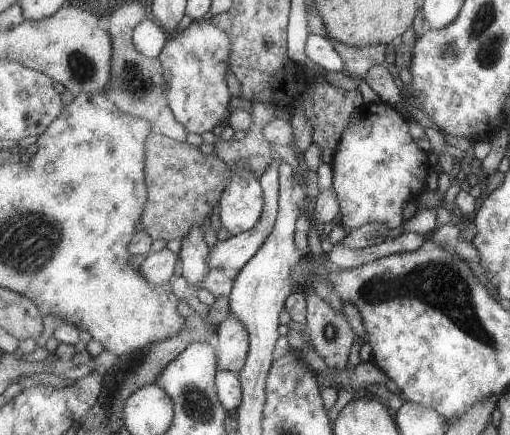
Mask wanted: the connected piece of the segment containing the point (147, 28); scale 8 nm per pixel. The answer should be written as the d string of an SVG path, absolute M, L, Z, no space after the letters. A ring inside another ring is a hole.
M146 19L135 28L135 47L146 58L158 58L170 41L170 35L155 20Z

